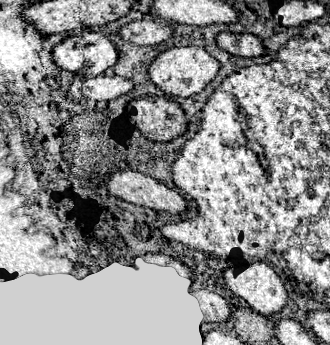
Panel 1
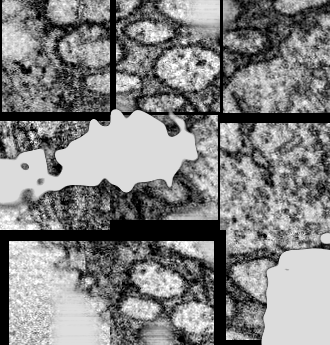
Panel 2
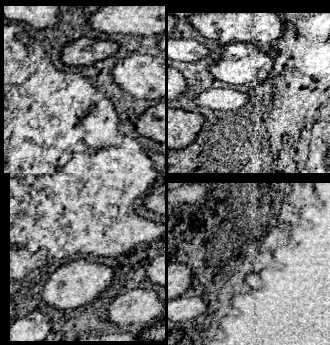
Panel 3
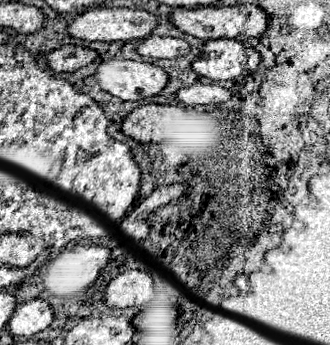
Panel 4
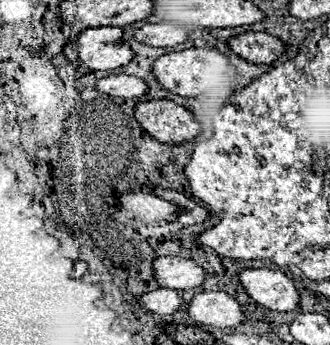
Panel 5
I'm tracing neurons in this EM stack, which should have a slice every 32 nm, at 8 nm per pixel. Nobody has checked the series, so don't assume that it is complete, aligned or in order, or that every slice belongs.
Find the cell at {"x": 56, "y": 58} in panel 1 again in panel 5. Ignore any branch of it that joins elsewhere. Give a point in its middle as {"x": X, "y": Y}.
{"x": 100, "y": 49}

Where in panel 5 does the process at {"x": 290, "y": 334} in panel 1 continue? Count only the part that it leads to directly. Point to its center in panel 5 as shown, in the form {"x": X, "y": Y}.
{"x": 314, "y": 330}

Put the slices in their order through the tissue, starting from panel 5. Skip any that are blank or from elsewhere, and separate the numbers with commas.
5, 4, 3, 2, 1

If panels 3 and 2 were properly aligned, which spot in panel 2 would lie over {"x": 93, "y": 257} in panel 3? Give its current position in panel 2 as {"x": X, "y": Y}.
{"x": 253, "y": 257}

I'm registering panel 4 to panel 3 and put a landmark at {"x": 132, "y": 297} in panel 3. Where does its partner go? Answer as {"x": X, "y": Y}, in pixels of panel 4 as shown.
{"x": 132, "y": 277}

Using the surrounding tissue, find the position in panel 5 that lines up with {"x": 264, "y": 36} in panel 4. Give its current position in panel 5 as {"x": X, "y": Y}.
{"x": 55, "y": 25}

